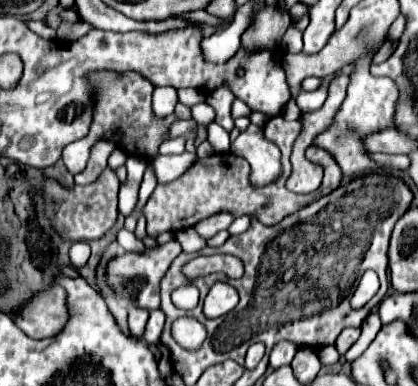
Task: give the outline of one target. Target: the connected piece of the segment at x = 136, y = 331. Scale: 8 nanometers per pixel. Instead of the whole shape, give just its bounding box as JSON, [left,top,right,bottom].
[128,309,148,341]

